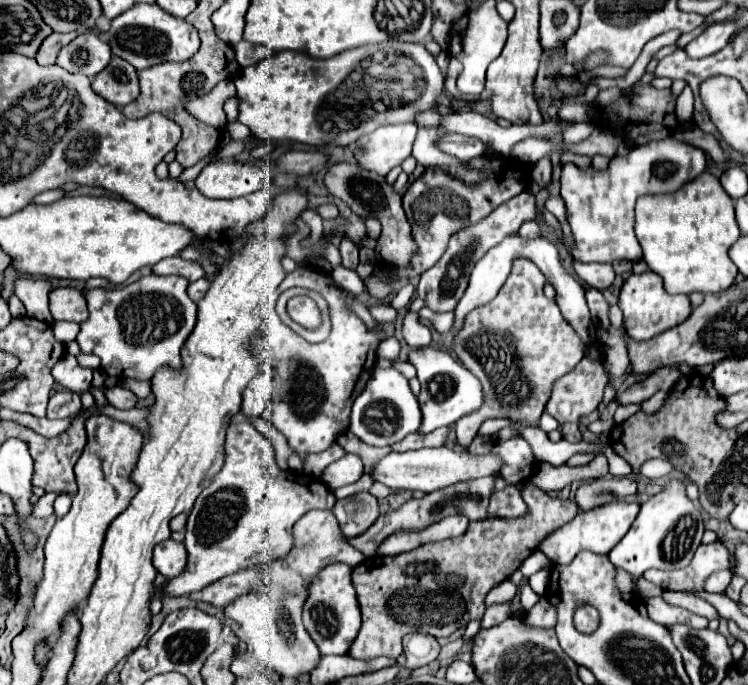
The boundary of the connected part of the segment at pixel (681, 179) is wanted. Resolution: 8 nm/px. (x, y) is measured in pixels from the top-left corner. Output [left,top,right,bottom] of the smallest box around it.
[560,138,706,262]

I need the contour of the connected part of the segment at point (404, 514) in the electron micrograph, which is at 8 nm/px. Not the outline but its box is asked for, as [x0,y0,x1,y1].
[348,476,496,558]

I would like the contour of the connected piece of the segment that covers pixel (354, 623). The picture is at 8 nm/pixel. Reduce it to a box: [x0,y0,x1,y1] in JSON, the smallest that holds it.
[302,564,360,656]

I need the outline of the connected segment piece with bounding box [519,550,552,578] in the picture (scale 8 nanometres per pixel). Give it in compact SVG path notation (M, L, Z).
M535 550L532 554L522 563L519 570L522 572L524 578L529 578L532 574L542 570L552 563L550 559L540 550Z

